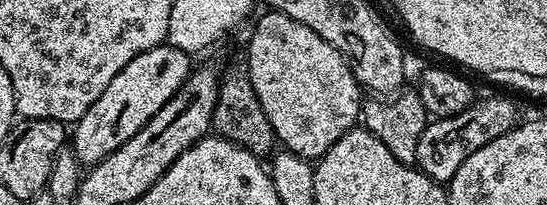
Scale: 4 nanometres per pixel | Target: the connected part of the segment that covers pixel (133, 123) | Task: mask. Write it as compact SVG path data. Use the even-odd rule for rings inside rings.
M169 45L153 47L140 57L132 57L116 77L112 77L108 89L96 97L96 101L80 117L72 127L72 150L78 162L82 165L99 163L104 157L108 157L124 141L136 137L140 129L148 120L160 113L164 105L184 85L184 81L192 74L191 56L185 51Z

